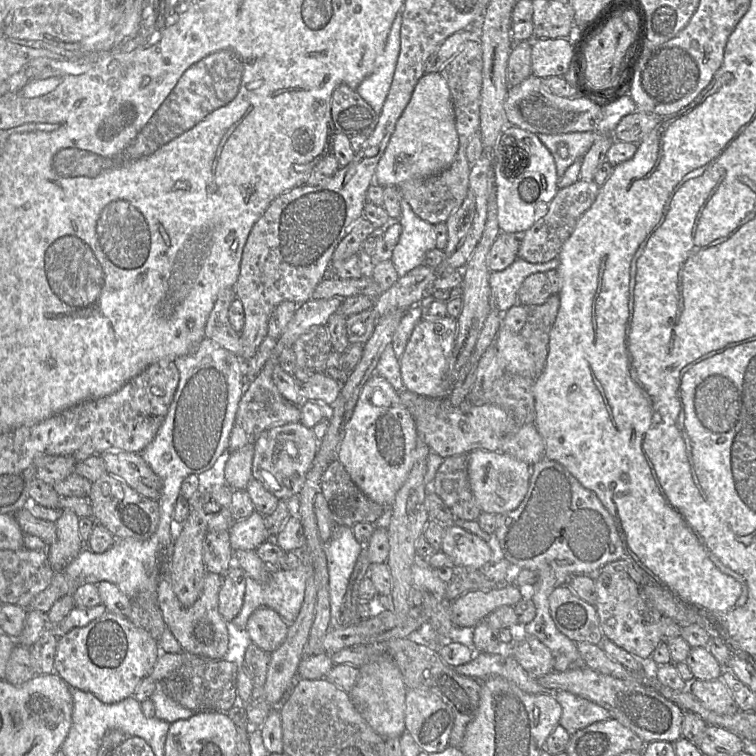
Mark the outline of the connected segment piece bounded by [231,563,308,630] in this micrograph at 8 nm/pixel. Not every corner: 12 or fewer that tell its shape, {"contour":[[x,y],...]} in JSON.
{"contour":[[303,563],[272,568],[258,582],[246,575],[239,614],[246,629],[259,607],[276,611],[288,624],[301,610],[308,578]]}

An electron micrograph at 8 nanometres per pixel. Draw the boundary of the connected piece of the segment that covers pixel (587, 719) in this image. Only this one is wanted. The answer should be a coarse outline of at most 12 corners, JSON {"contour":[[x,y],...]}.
{"contour":[[563,690],[559,725],[569,735],[610,718],[605,708]]}

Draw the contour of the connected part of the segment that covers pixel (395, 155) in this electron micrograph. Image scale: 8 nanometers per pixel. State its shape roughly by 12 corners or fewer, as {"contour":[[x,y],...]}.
{"contour":[[440,72],[418,81],[377,165],[399,186],[450,167],[455,113]]}

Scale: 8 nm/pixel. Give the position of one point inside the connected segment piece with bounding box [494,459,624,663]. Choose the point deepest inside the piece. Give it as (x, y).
(560, 529)

